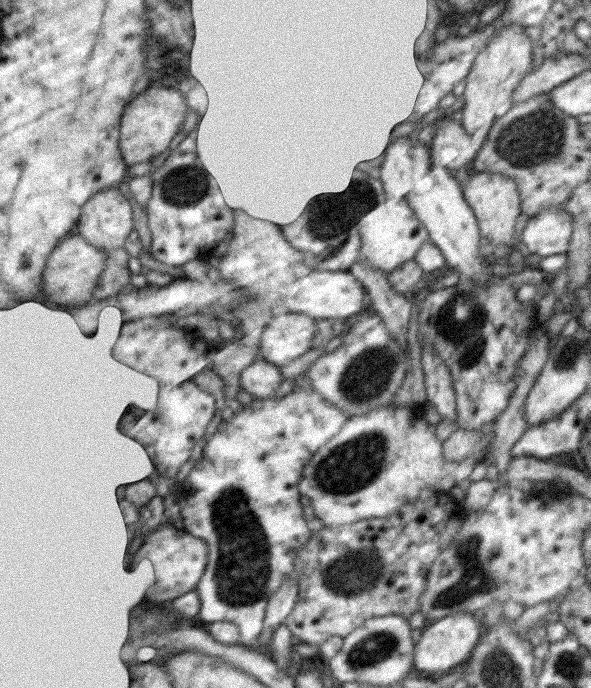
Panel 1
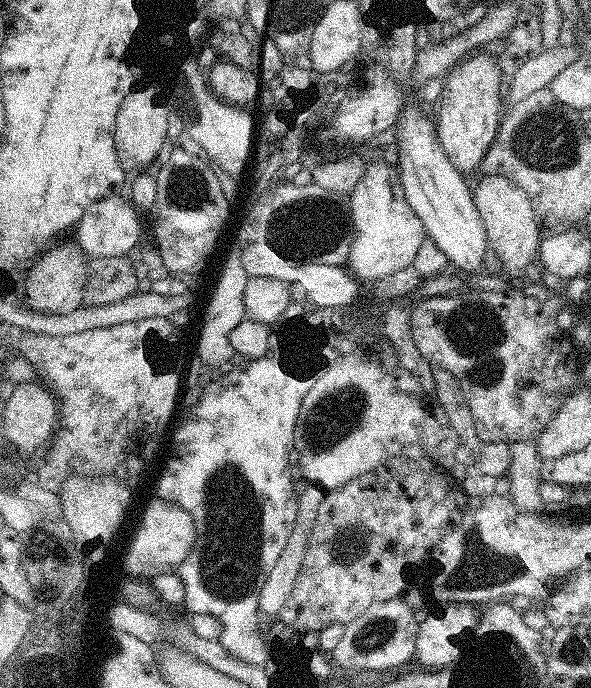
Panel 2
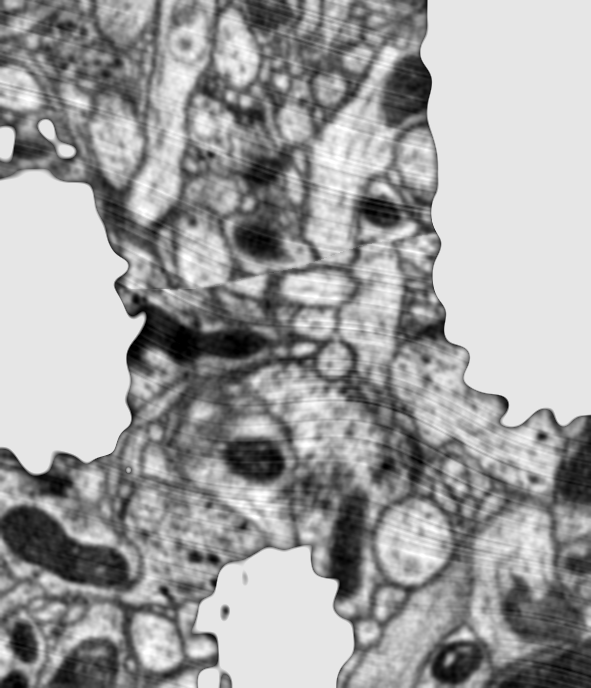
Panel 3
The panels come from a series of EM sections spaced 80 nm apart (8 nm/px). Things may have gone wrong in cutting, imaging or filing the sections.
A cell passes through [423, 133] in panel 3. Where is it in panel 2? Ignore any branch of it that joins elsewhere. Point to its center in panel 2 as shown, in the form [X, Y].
[142, 124]

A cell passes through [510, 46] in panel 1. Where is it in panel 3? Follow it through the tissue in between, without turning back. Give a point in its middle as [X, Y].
[116, 139]

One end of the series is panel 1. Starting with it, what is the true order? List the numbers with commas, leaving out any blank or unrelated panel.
1, 2, 3

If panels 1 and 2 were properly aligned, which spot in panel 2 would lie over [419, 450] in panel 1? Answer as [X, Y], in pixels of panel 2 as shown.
[405, 408]

